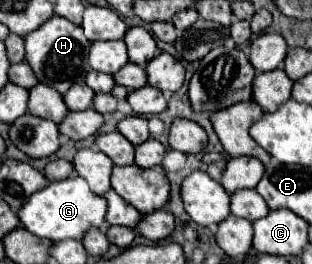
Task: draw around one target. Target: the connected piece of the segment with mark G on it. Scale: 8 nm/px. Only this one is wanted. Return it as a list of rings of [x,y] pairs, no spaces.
[[[74,176],[70,180],[50,182],[44,190],[36,192],[28,198],[28,204],[18,210],[18,218],[24,228],[40,238],[48,238],[52,242],[60,240],[82,240],[90,228],[106,228],[106,212],[108,202],[102,196],[90,192],[88,182],[82,176]]]

